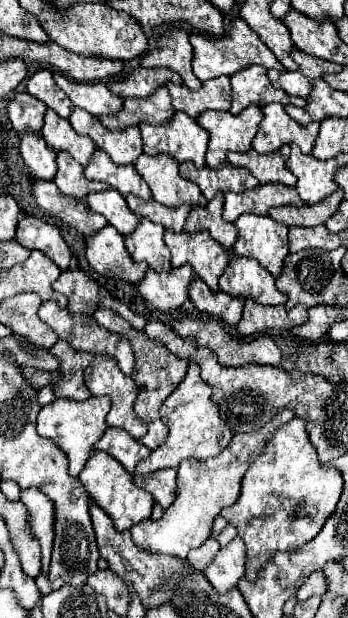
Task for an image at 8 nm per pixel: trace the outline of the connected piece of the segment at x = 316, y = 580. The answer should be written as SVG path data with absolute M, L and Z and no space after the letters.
M316 571L308 577L308 581L298 589L296 593L296 599L298 601L306 601L308 597L312 595L324 595L326 593L326 579L324 579L324 573L322 571Z

